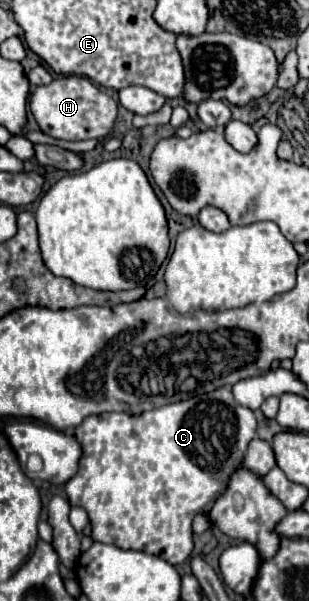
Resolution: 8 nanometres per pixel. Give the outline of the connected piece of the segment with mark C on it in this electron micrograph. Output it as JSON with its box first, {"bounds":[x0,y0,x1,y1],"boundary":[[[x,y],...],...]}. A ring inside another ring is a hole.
{"bounds":[66,386,256,566],"boundary":[[[228,386],[204,396],[146,410],[144,414],[94,414],[74,430],[82,456],[76,476],[72,476],[66,484],[70,506],[80,506],[88,512],[92,540],[114,544],[122,550],[154,554],[174,566],[182,564],[190,558],[194,548],[192,518],[196,514],[208,514],[216,498],[224,494],[228,478],[242,464],[244,450],[254,438],[254,432],[256,418],[252,410],[236,404]]]}

